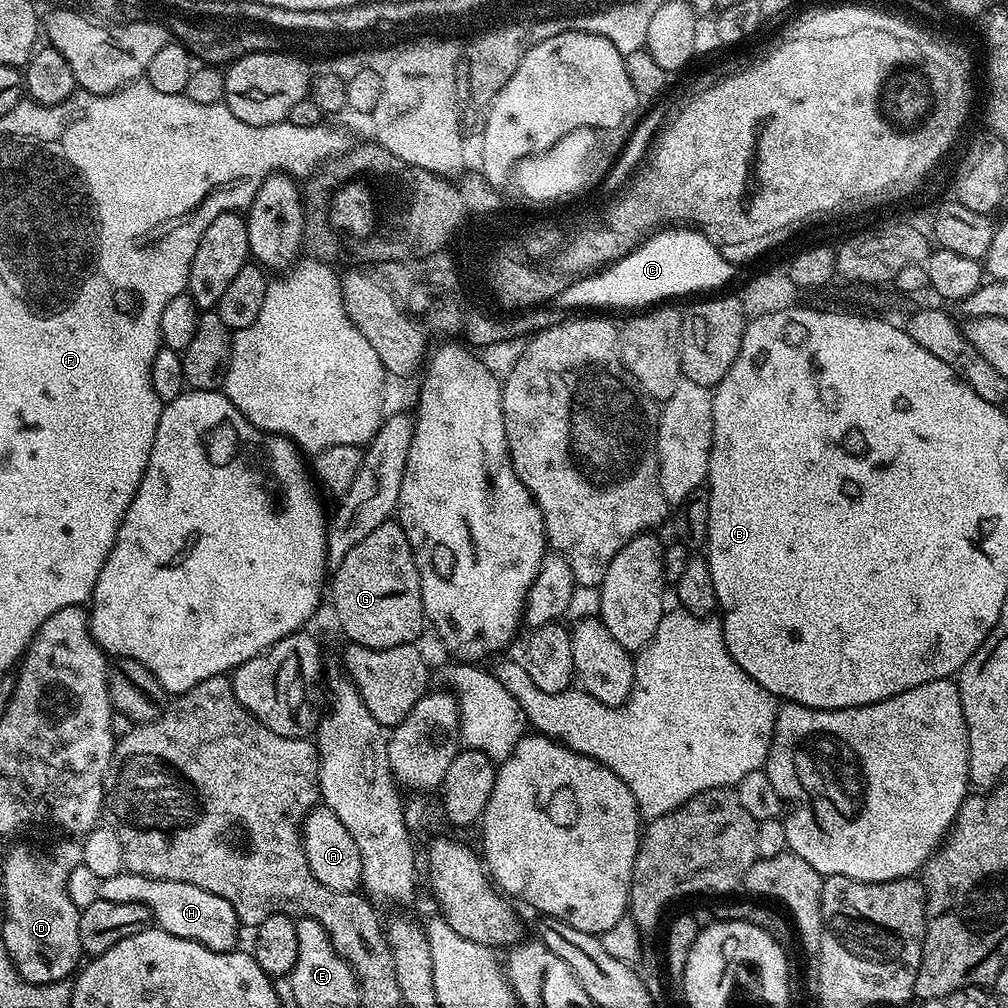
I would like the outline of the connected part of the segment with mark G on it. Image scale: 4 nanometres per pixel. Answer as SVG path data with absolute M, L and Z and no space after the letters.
M395 519L370 530L370 534L342 558L342 566L335 568L330 576L330 596L331 592L336 620L353 644L367 648L416 644L426 629L416 554Z

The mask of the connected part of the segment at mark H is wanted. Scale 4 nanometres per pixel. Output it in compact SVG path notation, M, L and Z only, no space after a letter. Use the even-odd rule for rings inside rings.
M127 870L114 874L114 878L100 881L100 899L106 902L138 902L150 910L155 927L166 930L178 938L198 942L215 952L235 952L240 940L242 925L234 914L234 906L202 886L190 886L190 882L170 882L162 878L150 878Z

